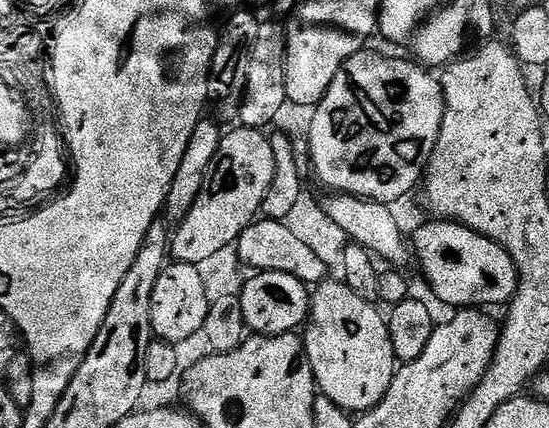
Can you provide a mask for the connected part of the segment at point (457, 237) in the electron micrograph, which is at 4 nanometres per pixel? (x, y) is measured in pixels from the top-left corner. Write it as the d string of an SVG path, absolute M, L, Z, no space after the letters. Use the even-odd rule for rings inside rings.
M430 220L427 226L419 228L412 234L412 254L416 259L416 266L422 269L430 290L446 306L450 308L491 308L513 302L518 291L518 269L512 256L498 242L491 238L469 230L457 220Z

